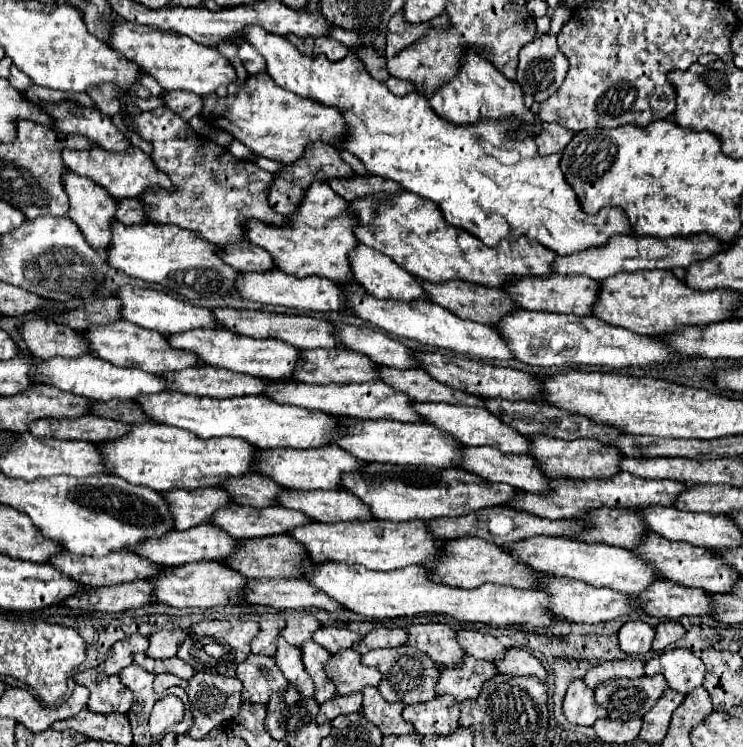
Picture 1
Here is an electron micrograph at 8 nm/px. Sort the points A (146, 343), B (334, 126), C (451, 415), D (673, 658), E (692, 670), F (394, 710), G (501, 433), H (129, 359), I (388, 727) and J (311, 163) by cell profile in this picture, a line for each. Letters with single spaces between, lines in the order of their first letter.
A H
B
C G
D E
F I
J

